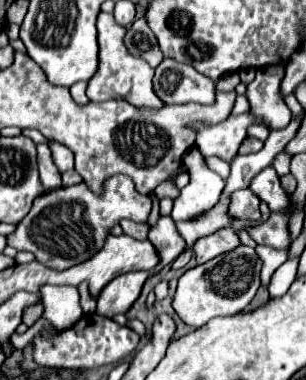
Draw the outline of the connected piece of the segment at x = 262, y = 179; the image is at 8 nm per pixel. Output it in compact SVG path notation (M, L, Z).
M267 167L265 171L255 175L249 183L249 189L261 201L265 201L273 213L287 213L289 195L283 191L283 187L279 183L279 177L277 177L273 167Z

